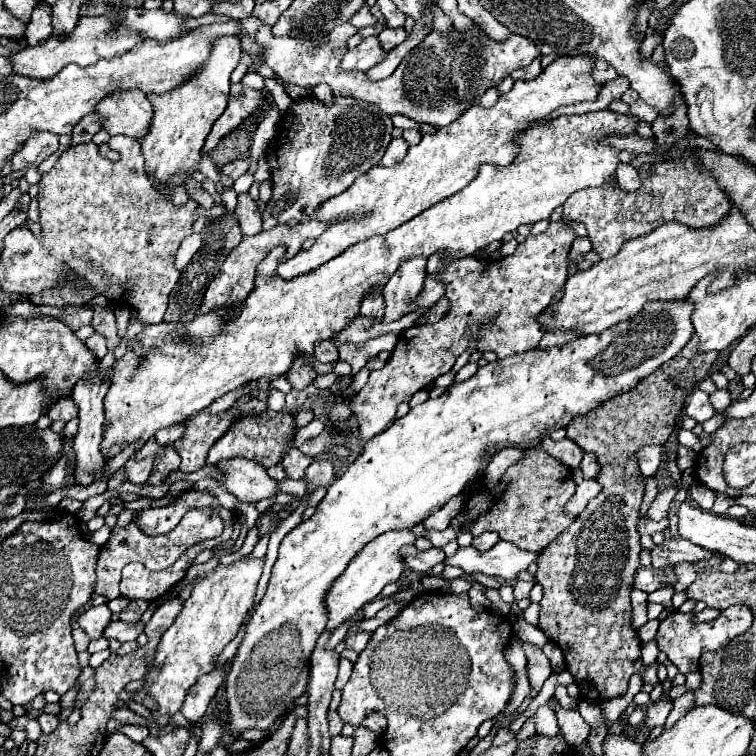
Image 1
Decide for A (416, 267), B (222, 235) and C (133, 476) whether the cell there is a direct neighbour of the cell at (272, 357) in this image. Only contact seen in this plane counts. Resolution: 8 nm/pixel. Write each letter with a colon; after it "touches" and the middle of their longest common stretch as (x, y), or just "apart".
A: touches (402, 263)
B: touches (190, 320)
C: touches (145, 442)

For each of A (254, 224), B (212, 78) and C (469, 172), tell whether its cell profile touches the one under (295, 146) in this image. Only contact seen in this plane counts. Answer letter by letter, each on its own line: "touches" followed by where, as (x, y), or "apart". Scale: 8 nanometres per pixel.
A: touches (261, 223)
B: apart
C: touches (347, 187)

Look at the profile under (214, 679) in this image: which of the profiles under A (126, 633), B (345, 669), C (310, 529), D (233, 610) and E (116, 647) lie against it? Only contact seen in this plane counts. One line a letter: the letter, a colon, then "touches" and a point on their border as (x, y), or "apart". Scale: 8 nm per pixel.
A: apart
B: apart
C: touches (224, 675)
D: touches (191, 687)
E: apart

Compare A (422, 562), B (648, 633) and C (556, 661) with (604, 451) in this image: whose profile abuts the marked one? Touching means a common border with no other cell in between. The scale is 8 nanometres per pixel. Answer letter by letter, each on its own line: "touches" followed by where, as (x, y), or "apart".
A: apart
B: touches (638, 637)
C: touches (561, 652)

